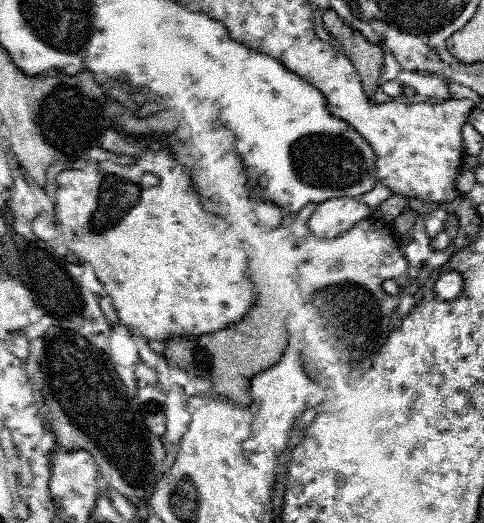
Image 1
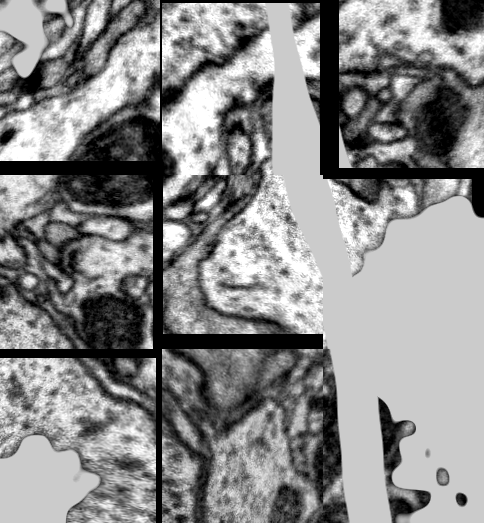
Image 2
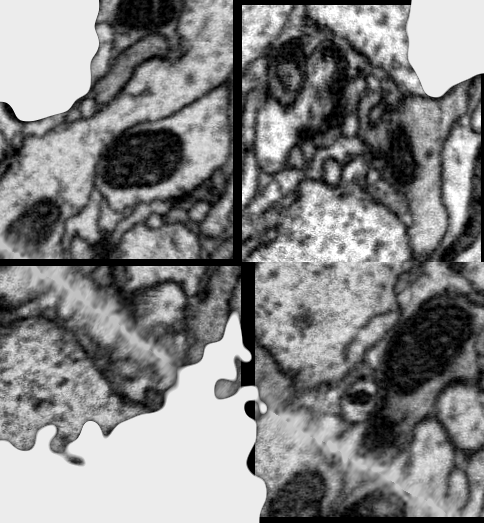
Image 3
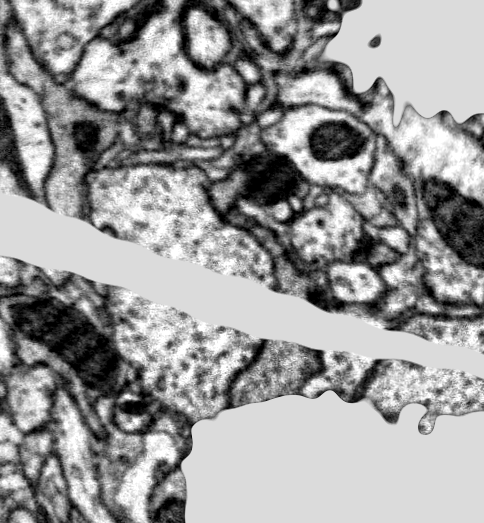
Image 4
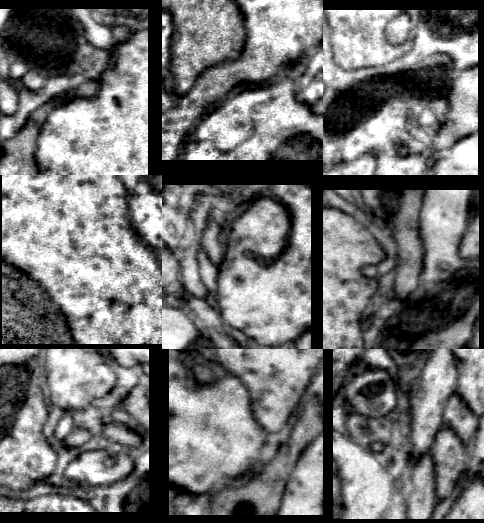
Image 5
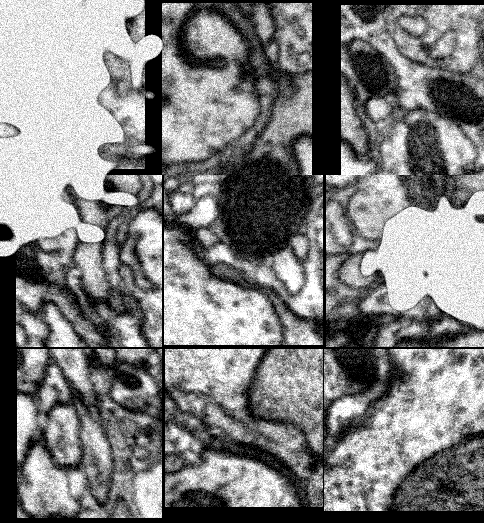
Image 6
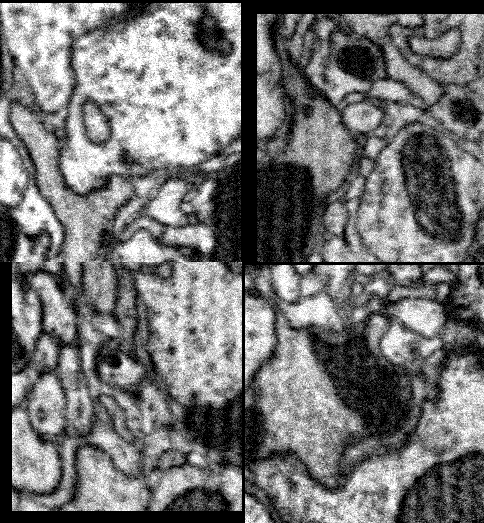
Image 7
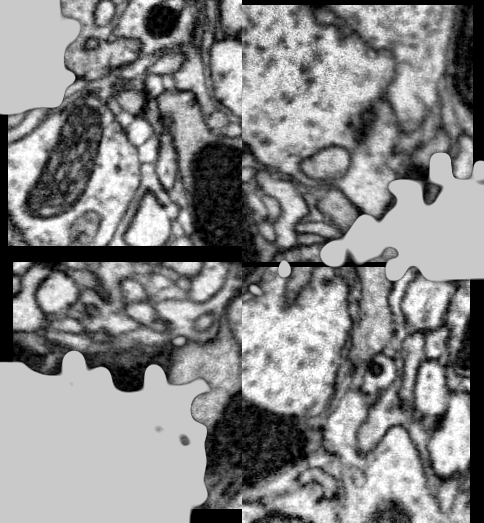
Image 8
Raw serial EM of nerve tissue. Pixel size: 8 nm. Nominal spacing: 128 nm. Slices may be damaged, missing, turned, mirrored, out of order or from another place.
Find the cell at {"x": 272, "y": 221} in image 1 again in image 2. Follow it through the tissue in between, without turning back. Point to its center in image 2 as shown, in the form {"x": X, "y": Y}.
{"x": 180, "y": 210}

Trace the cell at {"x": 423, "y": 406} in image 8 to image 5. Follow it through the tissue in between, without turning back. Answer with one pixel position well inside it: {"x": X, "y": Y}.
{"x": 449, "y": 457}

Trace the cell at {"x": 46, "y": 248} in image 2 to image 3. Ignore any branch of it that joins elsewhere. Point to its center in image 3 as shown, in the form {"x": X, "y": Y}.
{"x": 102, "y": 275}

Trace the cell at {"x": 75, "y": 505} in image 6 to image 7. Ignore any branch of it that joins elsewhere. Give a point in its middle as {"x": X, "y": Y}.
{"x": 27, "y": 463}

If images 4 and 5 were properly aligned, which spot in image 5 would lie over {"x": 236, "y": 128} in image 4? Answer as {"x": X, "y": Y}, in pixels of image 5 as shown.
{"x": 238, "y": 331}

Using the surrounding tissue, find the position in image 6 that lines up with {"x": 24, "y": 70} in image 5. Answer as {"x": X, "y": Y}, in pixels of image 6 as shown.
{"x": 286, "y": 239}

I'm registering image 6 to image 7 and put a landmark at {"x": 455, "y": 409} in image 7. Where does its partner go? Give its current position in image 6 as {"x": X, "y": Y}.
{"x": 452, "y": 398}

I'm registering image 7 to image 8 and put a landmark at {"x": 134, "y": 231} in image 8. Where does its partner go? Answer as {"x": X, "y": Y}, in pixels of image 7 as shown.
{"x": 364, "y": 257}

